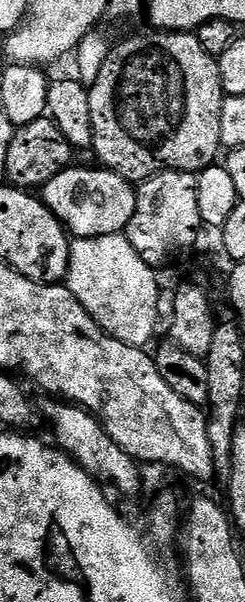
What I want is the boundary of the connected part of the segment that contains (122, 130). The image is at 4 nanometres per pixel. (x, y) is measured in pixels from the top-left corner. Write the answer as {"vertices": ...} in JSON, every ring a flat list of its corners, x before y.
{"vertices":[[149,32,138,34,127,42,122,42,111,49,108,60,104,60,104,68,100,68,100,76,89,87,92,100,92,126,94,128,93,153,98,153,98,158,105,169,116,172,131,184,143,182,162,170,188,170,197,172,215,165,219,161,220,151,223,149,220,140,220,108,222,107,223,93,220,84,220,68,218,60,204,52,204,44,200,44,197,33,194,32]]}

